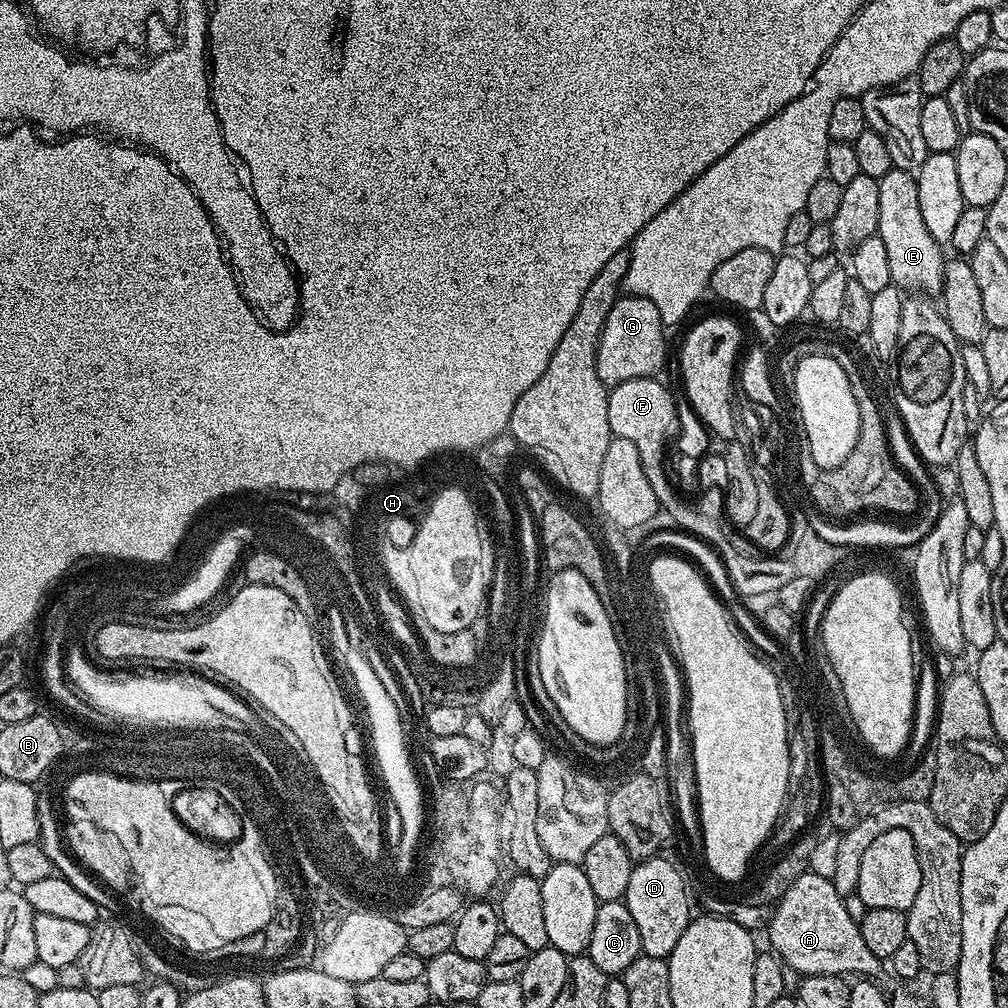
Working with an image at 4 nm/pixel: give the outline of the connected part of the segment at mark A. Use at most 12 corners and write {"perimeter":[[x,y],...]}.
{"perimeter":[[803,872],[771,911],[769,947],[800,976],[882,962],[829,877]]}

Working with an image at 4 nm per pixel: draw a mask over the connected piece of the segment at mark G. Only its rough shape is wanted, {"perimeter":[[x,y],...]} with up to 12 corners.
{"perimeter":[[621,295],[600,332],[605,386],[655,377],[668,356],[650,298]]}

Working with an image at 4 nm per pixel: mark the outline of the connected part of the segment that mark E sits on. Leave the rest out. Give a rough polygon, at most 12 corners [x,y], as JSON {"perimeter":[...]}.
{"perimeter":[[915,175],[878,186],[876,235],[892,283],[936,298],[945,249],[930,236]]}

